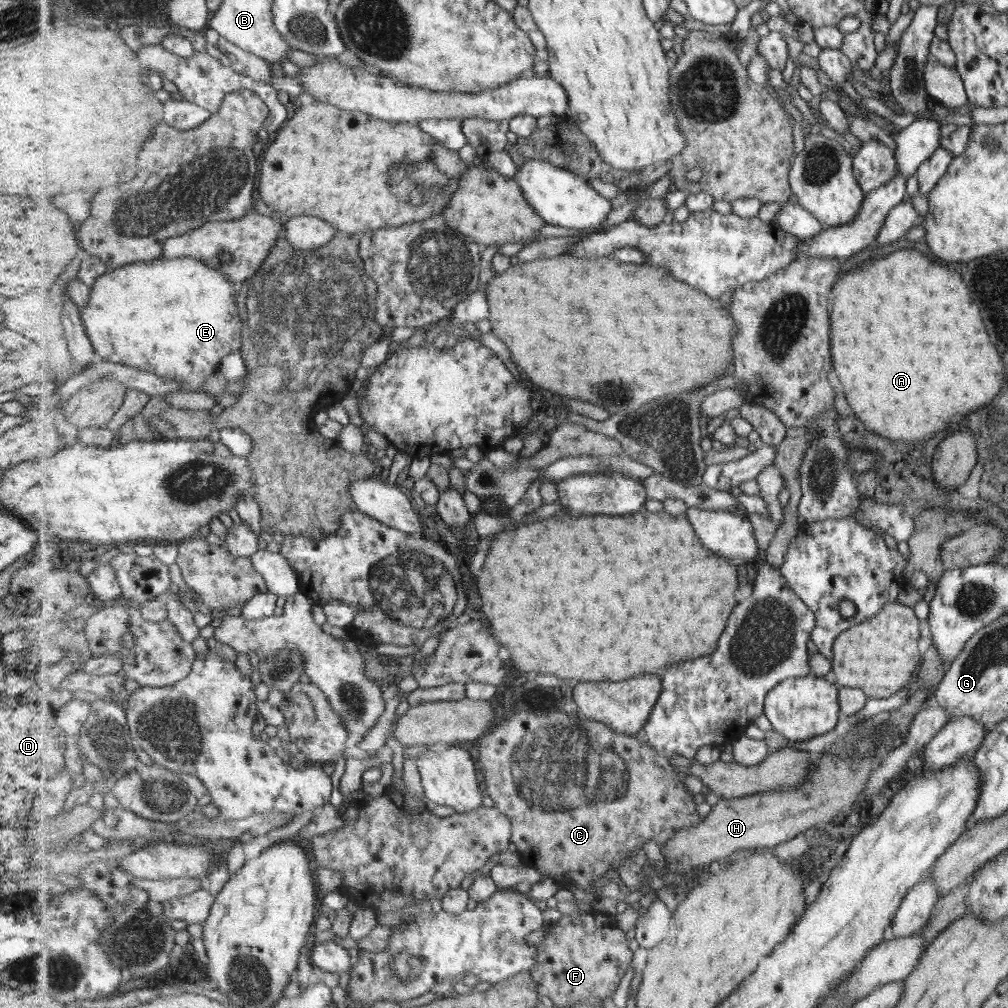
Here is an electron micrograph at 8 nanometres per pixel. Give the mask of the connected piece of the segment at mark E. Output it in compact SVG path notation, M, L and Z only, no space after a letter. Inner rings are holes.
M159 256L152 261L111 267L92 287L87 308L81 308L81 319L98 359L137 367L163 376L165 380L175 380L183 384L181 391L184 392L199 392L205 388L205 382L219 371L221 360L229 354L239 353L243 346L246 326L239 314L237 292L226 274L203 260Z

